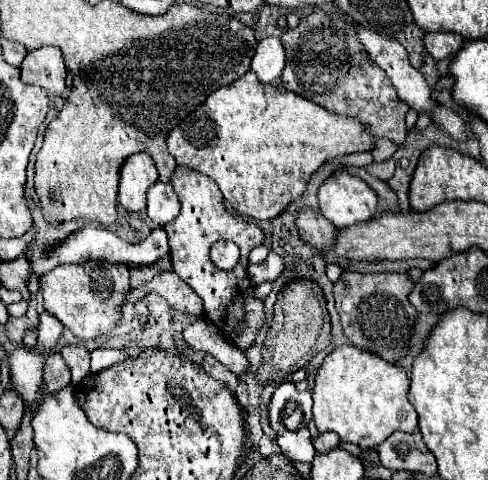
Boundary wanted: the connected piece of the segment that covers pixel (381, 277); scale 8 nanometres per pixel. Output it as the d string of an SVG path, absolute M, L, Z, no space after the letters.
M343 272L333 286L333 296L347 340L361 350L381 356L385 362L397 364L409 352L409 340L417 322L417 310L407 300L411 288L413 282L407 274Z

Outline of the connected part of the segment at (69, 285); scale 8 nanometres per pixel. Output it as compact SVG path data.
M89 260L85 264L65 264L53 268L49 274L41 278L41 288L43 288L43 304L45 310L57 316L79 340L97 340L99 336L111 332L119 322L121 322L121 308L125 304L125 296L129 292L129 268L119 264L113 266L105 260Z

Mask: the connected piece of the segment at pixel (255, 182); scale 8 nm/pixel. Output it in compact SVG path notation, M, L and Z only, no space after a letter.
M249 70L235 84L223 86L213 92L187 120L177 124L167 136L167 150L175 158L177 166L191 168L215 180L225 200L243 216L255 220L273 220L293 200L297 200L311 178L311 174L327 160L351 154L367 152L373 148L373 140L363 126L343 114L329 112L295 92L287 92L281 82L263 84Z

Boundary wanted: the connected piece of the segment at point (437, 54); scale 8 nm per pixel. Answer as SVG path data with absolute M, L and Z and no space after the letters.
M427 32L423 38L423 44L429 56L433 56L435 60L443 60L449 54L459 52L459 48L463 46L463 36L453 32Z

